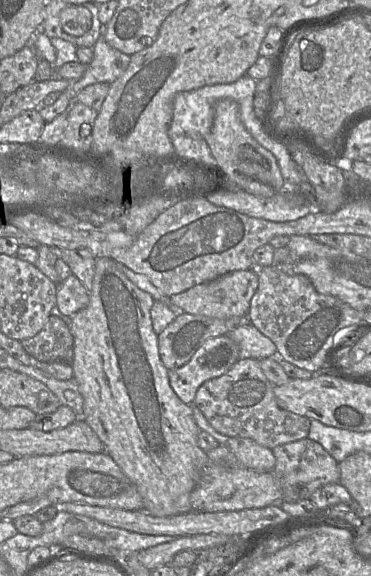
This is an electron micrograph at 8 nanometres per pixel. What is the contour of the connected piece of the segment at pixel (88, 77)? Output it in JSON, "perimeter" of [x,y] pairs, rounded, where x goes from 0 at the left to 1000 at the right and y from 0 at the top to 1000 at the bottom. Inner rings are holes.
{"perimeter":[[[272,61],[251,80],[253,99],[221,134],[191,146],[202,160],[256,144],[305,144],[345,118],[353,95],[296,80]]]}

